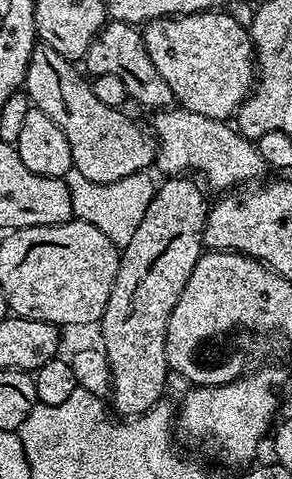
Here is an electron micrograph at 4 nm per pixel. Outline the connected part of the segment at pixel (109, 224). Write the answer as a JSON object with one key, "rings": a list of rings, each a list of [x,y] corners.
{"rings":[[[72,169],[64,178],[70,186],[75,216],[86,223],[96,225],[96,229],[100,229],[100,233],[104,233],[104,237],[108,237],[116,245],[125,245],[132,241],[132,233],[136,233],[136,225],[140,225],[154,196],[156,183],[148,176],[149,174],[139,173],[124,177],[115,183],[93,183]]]}

